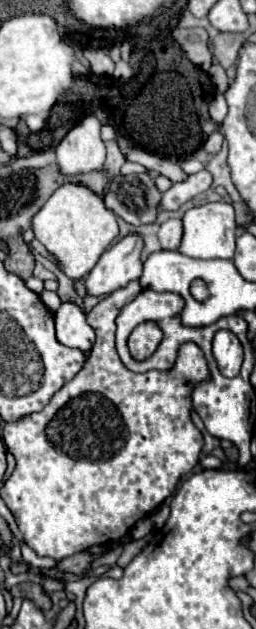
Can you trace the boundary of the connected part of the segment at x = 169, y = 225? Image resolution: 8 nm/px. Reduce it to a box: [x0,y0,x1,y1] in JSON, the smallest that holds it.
[159,218,183,250]

